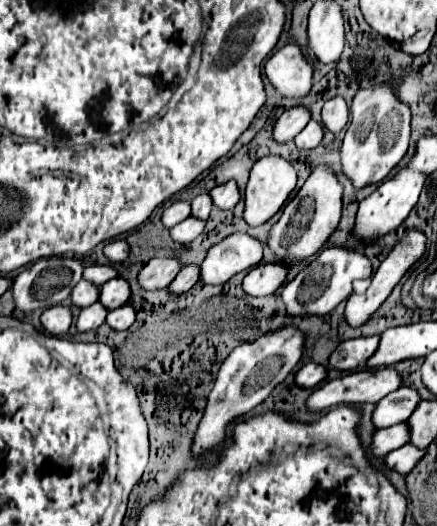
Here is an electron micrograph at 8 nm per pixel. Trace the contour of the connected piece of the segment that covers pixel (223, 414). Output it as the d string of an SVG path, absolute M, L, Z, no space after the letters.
M279 328L261 336L255 342L245 342L237 346L227 360L221 364L215 386L209 394L205 414L195 430L195 438L191 444L191 454L199 458L205 452L215 450L227 438L227 426L239 416L245 416L255 406L259 406L277 384L285 380L285 376L295 368L303 352L303 334L297 328Z

